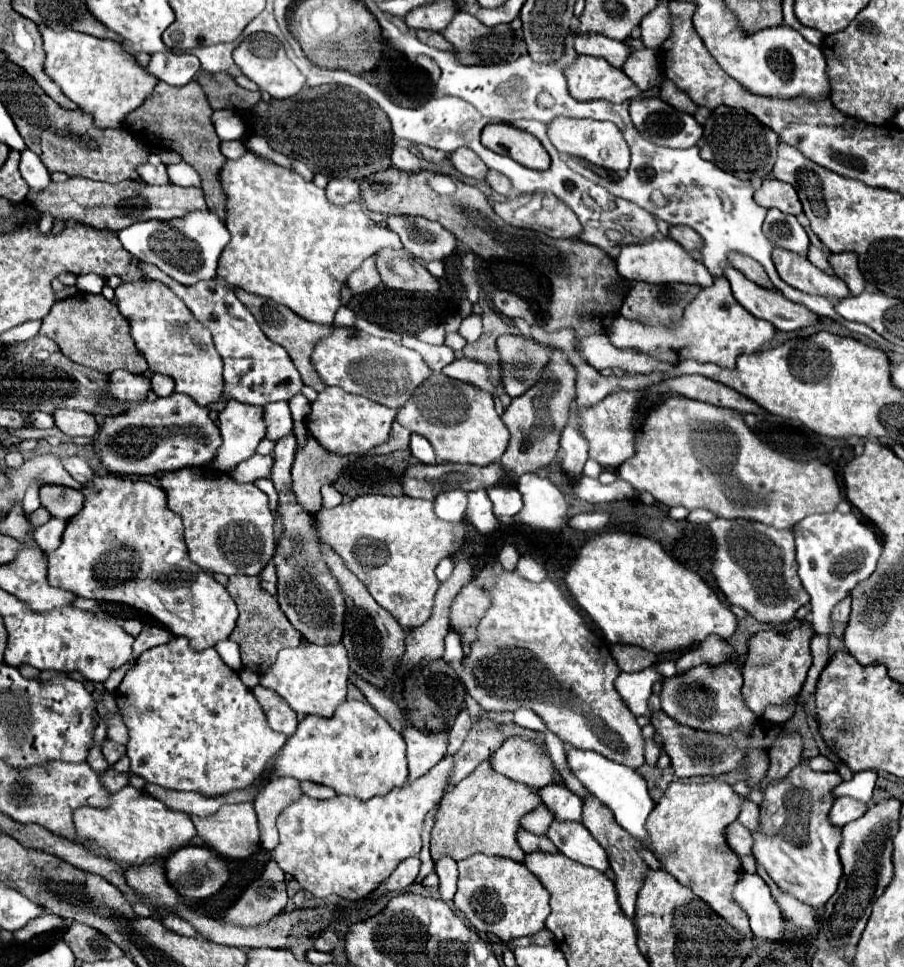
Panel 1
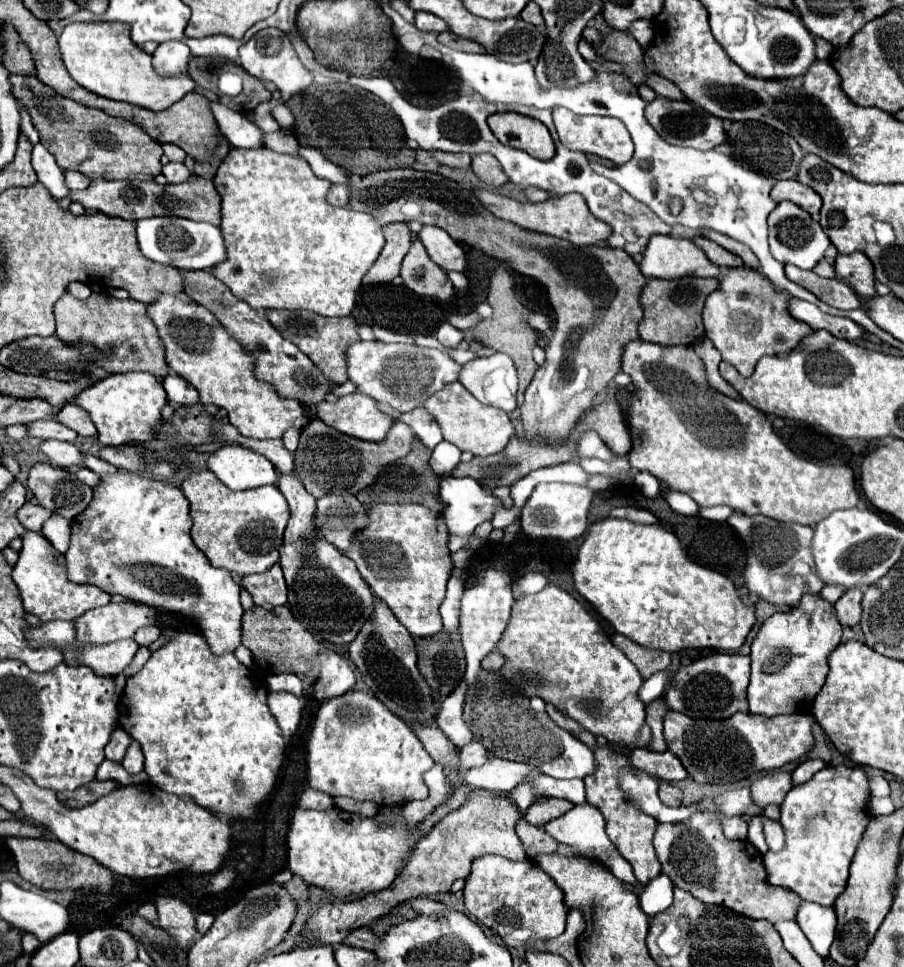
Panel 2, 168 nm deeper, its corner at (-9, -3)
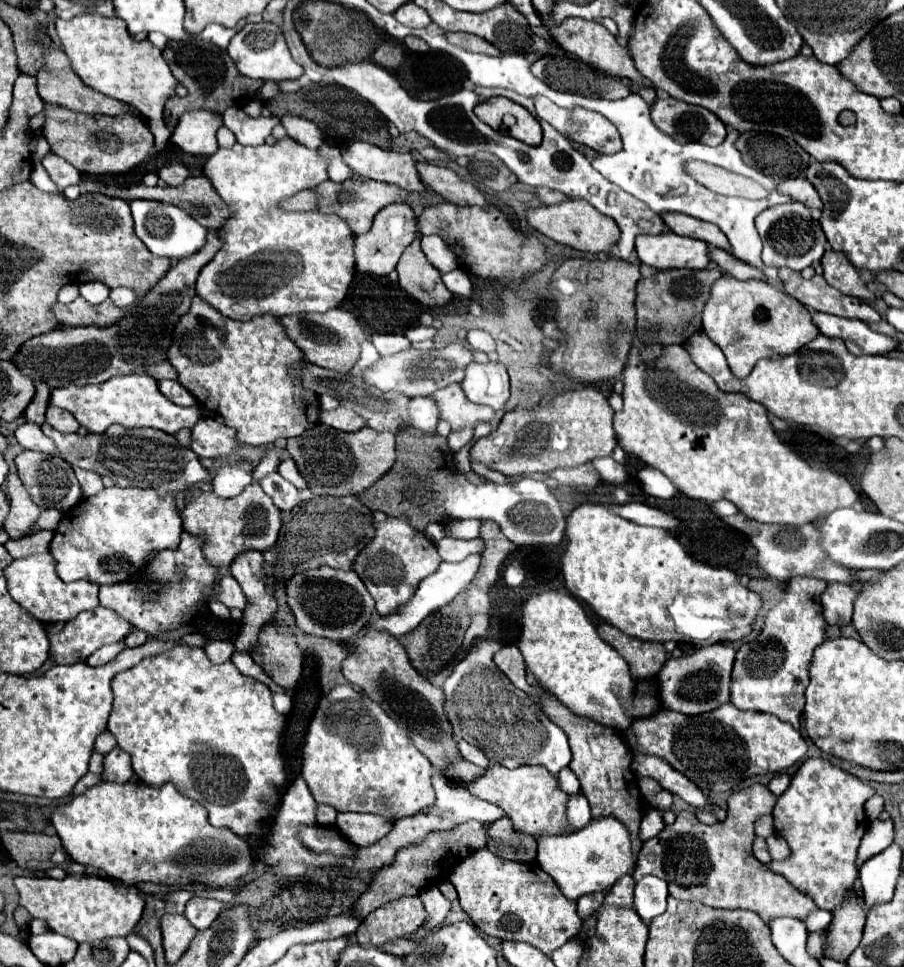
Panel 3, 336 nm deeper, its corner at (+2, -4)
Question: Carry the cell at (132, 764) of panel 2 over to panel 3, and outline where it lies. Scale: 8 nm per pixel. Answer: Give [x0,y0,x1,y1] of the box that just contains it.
[102,748,132,782]

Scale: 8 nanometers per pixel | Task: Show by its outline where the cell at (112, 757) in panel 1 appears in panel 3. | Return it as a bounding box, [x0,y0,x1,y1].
[96,730,116,754]

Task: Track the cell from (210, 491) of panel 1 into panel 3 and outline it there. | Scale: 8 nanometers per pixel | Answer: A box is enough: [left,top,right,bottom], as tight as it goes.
[180,482,280,568]

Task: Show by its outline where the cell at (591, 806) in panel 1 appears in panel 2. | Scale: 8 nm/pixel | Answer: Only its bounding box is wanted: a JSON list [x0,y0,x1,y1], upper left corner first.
[585,745,661,887]

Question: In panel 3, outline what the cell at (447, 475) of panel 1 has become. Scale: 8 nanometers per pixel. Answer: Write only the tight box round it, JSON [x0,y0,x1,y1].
[470,386,616,476]

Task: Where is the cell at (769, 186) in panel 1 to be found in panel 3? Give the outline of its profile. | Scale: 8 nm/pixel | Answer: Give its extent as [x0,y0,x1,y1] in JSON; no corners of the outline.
[778,176,822,208]

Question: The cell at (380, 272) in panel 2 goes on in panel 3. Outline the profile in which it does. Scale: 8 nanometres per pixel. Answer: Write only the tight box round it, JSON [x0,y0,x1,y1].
[354,204,416,276]

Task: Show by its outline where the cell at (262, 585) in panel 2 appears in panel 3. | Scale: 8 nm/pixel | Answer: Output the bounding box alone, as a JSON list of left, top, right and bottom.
[230,552,278,652]

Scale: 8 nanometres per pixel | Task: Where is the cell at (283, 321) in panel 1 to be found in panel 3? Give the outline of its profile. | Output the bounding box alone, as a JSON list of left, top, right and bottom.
[278,308,366,372]

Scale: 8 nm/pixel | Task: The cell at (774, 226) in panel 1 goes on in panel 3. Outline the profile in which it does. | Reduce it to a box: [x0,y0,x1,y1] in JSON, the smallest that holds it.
[756,202,826,272]

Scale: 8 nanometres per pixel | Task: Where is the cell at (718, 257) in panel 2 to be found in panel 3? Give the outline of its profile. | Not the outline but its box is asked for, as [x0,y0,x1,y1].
[708,246,766,280]

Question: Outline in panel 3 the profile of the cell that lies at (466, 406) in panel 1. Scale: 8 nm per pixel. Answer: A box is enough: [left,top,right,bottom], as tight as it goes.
[432,384,494,430]

